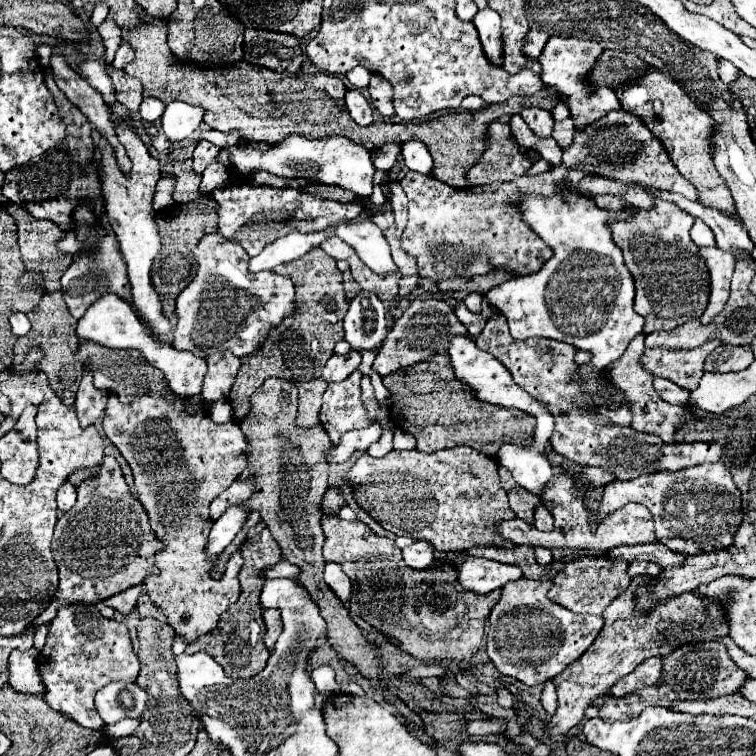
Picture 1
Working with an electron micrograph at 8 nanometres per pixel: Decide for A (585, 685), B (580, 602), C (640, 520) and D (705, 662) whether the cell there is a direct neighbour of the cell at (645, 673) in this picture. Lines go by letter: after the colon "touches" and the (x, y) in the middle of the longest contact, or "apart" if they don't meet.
A: touches (633, 669)
B: apart
C: apart
D: touches (642, 686)

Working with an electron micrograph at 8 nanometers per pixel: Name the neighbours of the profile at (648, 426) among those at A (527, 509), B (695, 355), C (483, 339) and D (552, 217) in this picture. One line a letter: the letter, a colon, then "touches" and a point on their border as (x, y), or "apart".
A: apart
B: touches (644, 368)
C: touches (652, 434)
D: touches (624, 350)

